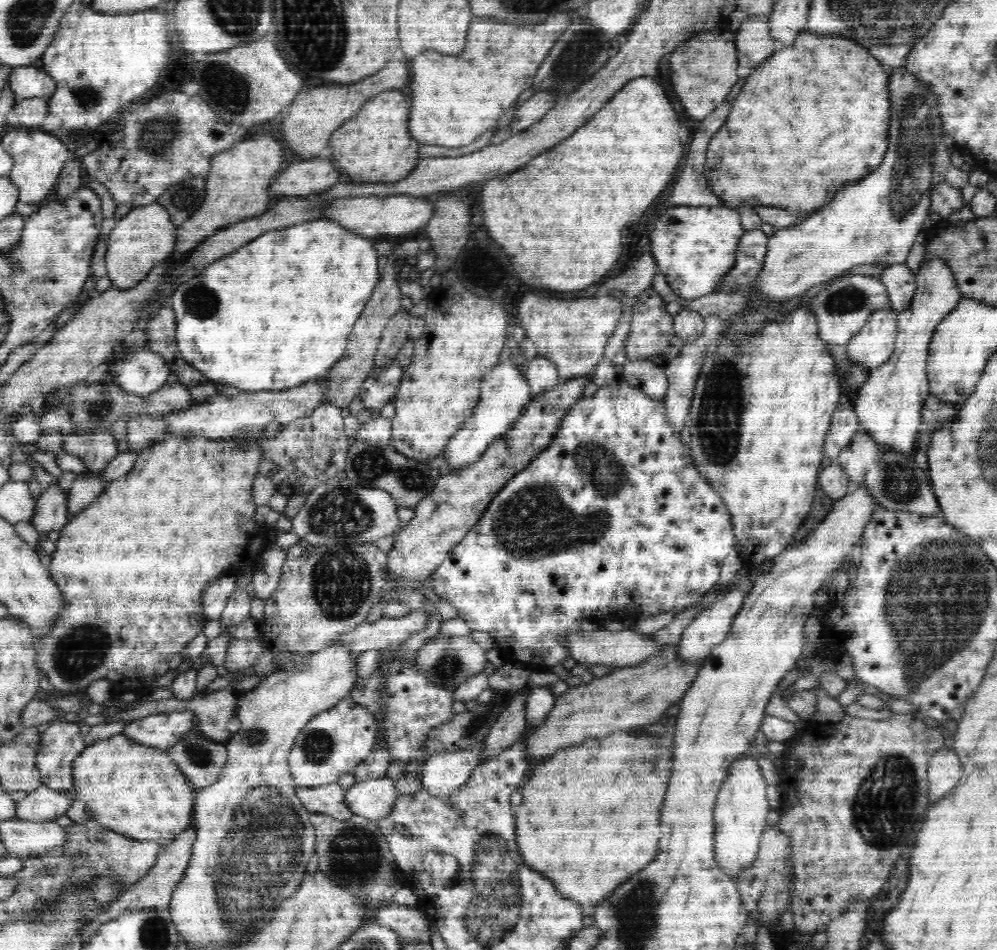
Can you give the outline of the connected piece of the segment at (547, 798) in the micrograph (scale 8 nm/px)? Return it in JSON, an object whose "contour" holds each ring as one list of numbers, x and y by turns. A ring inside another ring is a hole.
{"contour":[[614,732,608,738,588,738,584,744,560,750,548,762,540,764,532,772,526,786,522,788,521,794,524,796,524,802,522,802,522,806,518,805,518,808,513,808,514,817,516,817,517,850,520,852,522,862,528,865,528,868,540,873,540,876,552,881,560,896,570,898,570,900,583,906,586,904,586,907,588,907,588,904,594,904,594,902,600,902,602,898,606,898,618,884,622,884,624,880,628,880,638,870,642,870,648,862,654,860,654,856,658,852,658,840,660,840,660,810,662,810,662,804,664,804,664,794,666,794,666,786,668,786,668,780,670,780,670,768,672,768,673,742,669,740,668,736,658,738,658,736,651,735,655,734,630,736,628,732],[620,764,634,766,634,768,628,768,626,774,620,774,620,770,616,770,616,768,590,768,590,766,620,766]]}

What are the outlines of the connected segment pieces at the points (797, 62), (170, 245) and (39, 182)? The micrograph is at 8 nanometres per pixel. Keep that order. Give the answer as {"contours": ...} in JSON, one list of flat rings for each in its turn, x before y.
{"contours":[[[798,34,792,46,776,52,746,78,726,124,710,140,704,168,708,186,728,204,760,204,811,214,830,200,804,204,806,198,834,198,846,182,859,181,879,168,889,143,888,98,888,74,866,48,838,36]],[[158,202,132,208,123,218,113,222,108,234,106,252,107,277,117,289,131,289,143,282,156,266,167,260,176,247,177,226,168,211]],[[15,129,7,132,1,143,15,162,8,177,19,190,20,202,41,204,47,194,54,192,58,176,71,158,68,148,54,134,42,129]]]}

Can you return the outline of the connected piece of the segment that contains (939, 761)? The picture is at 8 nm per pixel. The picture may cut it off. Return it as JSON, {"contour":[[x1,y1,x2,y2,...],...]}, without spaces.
{"contour":[[946,747,937,751,929,762,928,783,930,805,938,802,960,780,962,764,956,752]]}

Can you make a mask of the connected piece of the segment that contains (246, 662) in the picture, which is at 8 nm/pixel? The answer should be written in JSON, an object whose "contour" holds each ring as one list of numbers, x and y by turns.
{"contour":[[258,637,244,638,244,640,230,640,226,650,224,666,229,672,247,669,269,647]]}

